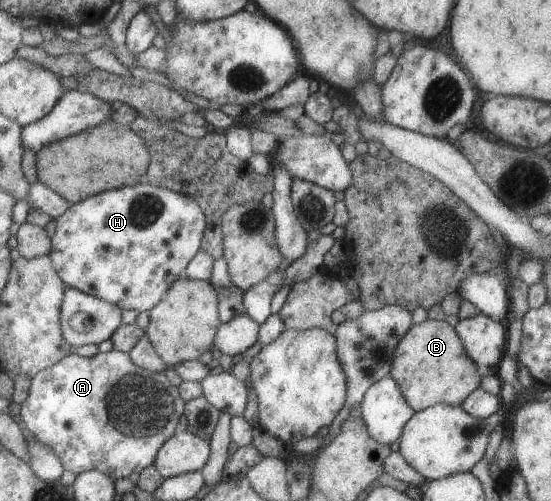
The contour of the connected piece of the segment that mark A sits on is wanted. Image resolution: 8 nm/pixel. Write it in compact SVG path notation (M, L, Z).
M112 350L108 352L98 352L92 357L79 356L76 353L70 353L58 363L39 371L32 379L29 387L29 394L26 401L21 405L21 412L18 420L21 421L23 427L28 428L37 438L38 442L42 442L46 447L49 447L62 462L63 469L72 471L76 475L88 470L98 470L106 475L109 475L113 480L118 478L128 478L131 473L140 473L143 469L155 463L157 453L163 443L166 443L170 436L173 436L178 428L178 421L185 413L186 402L182 399L179 392L179 387L172 385L164 372L151 372L142 369L136 365L129 352L121 352L120 350Z

